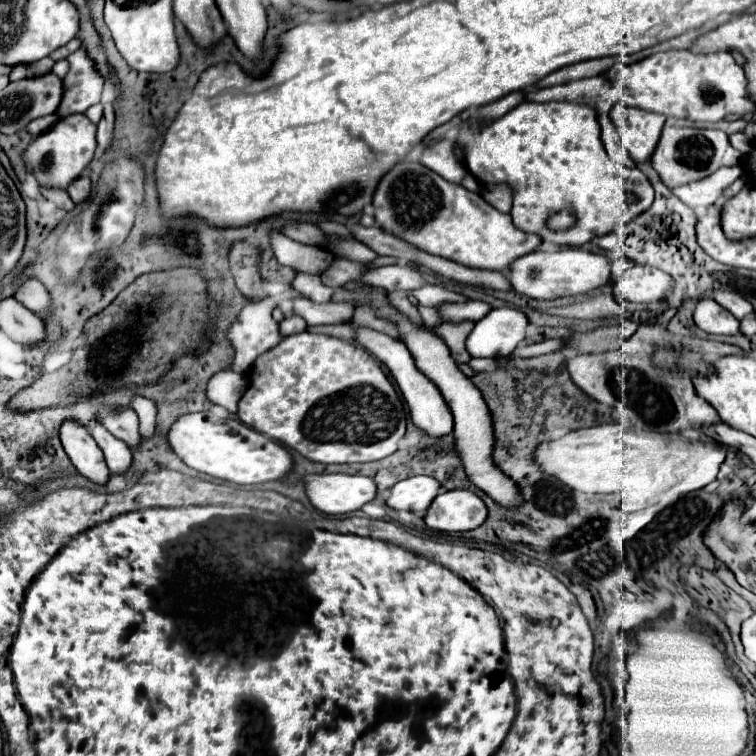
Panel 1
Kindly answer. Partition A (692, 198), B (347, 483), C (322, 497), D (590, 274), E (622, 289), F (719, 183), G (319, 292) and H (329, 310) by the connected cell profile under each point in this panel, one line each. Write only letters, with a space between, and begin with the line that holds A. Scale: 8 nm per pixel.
A F
B C
D
E
G
H

